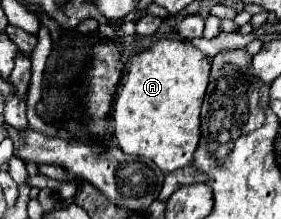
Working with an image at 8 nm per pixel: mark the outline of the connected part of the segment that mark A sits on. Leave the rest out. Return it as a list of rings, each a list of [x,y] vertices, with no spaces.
[[[155,40],[125,64],[127,78],[115,96],[115,140],[123,152],[151,158],[163,172],[185,168],[199,142],[199,110],[209,84],[209,58],[191,42]]]

